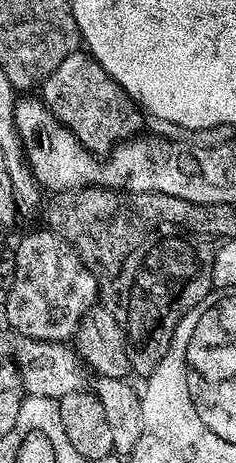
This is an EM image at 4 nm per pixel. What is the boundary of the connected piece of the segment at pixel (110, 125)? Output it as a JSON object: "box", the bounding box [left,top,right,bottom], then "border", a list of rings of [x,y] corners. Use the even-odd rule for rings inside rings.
{"box":[40,50,144,154],"border":[[[85,50],[68,54],[68,58],[64,58],[64,62],[60,62],[60,66],[52,70],[52,74],[48,74],[46,81],[40,85],[40,99],[58,119],[59,124],[64,125],[91,154],[109,153],[115,144],[133,137],[144,124],[143,113],[133,98],[110,77],[108,70],[104,70],[104,66],[100,66],[100,62],[96,62],[96,58]]]}

